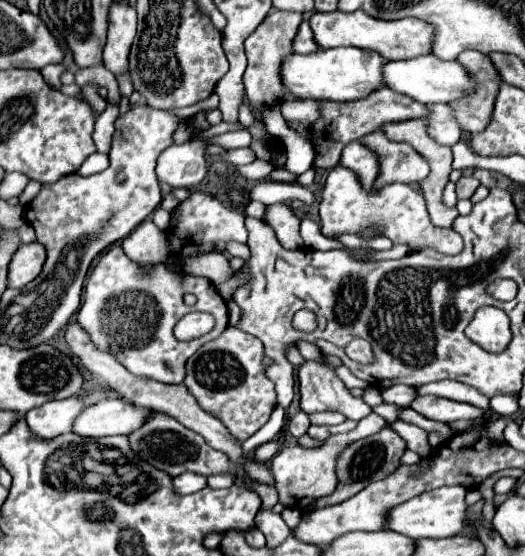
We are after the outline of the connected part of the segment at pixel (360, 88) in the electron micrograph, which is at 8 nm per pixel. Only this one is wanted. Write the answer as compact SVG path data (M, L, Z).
M336 47L326 51L314 51L308 55L288 55L282 59L280 77L284 89L298 99L330 99L330 101L352 101L362 99L370 91L382 85L382 65L386 61L374 53L358 47Z

